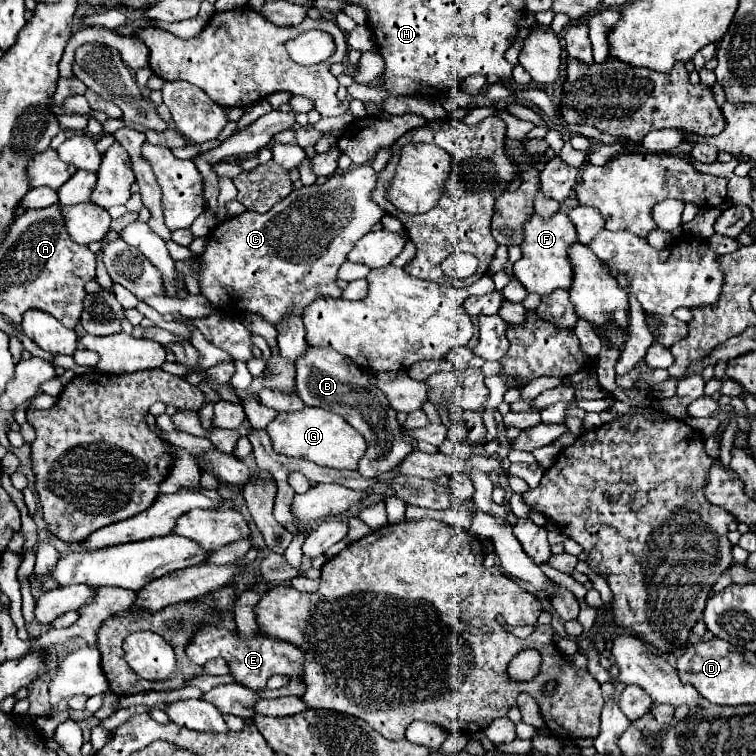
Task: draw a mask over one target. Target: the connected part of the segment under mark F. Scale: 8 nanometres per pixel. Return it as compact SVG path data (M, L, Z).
M557 211L551 217L541 217L537 213L523 227L523 243L521 251L523 257L513 265L515 277L523 283L527 291L545 295L553 289L569 289L571 287L571 265L567 259L567 249L577 241L577 231L573 223L563 211Z

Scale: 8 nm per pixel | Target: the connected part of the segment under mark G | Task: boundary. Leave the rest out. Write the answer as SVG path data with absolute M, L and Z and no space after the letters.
M305 407L295 413L279 413L267 425L265 431L277 453L283 453L287 457L307 459L321 467L331 467L331 469L357 469L359 459L367 451L367 441L361 437L357 429L353 429L341 415L317 407Z

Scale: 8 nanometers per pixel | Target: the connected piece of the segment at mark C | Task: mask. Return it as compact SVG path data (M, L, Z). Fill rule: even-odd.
M369 165L353 167L347 173L331 175L323 185L309 185L301 189L293 189L283 201L279 201L267 213L245 211L237 217L231 217L219 223L211 235L203 259L201 269L201 293L213 303L217 311L241 315L243 313L259 313L269 323L277 323L285 311L303 313L303 309L315 297L341 297L341 289L335 285L337 269L347 261L347 253L353 249L355 241L371 231L375 223L385 215L379 205L375 205L369 197L375 185L375 171Z

